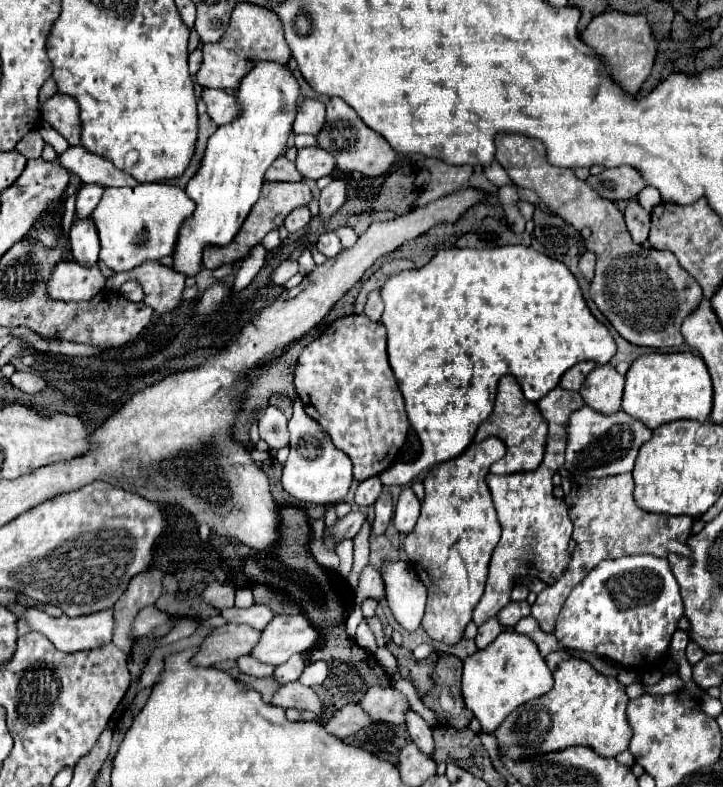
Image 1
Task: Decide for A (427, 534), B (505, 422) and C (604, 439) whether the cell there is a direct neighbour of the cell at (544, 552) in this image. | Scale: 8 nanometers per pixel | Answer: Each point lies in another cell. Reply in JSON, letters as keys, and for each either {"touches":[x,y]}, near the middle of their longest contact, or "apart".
{"A":{"touches":[486,577]},"B":{"touches":[544,447]},"C":{"touches":[565,433]}}

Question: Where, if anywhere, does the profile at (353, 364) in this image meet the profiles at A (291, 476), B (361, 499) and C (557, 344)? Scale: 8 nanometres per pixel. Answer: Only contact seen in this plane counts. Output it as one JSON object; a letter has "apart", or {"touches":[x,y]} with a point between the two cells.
{"A":{"touches":[327,435]},"B":{"touches":[368,477]},"C":{"touches":[394,374]}}

